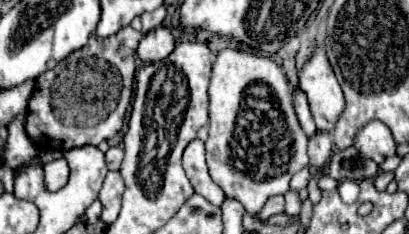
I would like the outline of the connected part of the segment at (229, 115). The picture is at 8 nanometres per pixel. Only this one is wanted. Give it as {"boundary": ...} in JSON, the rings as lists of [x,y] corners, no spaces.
{"boundary":[[[226,47],[222,53],[218,53],[214,61],[208,95],[210,127],[206,139],[206,161],[210,177],[222,187],[228,197],[240,201],[250,215],[256,215],[264,207],[266,199],[270,199],[272,195],[286,193],[290,189],[292,175],[308,165],[308,139],[298,123],[288,79],[272,59]]]}

